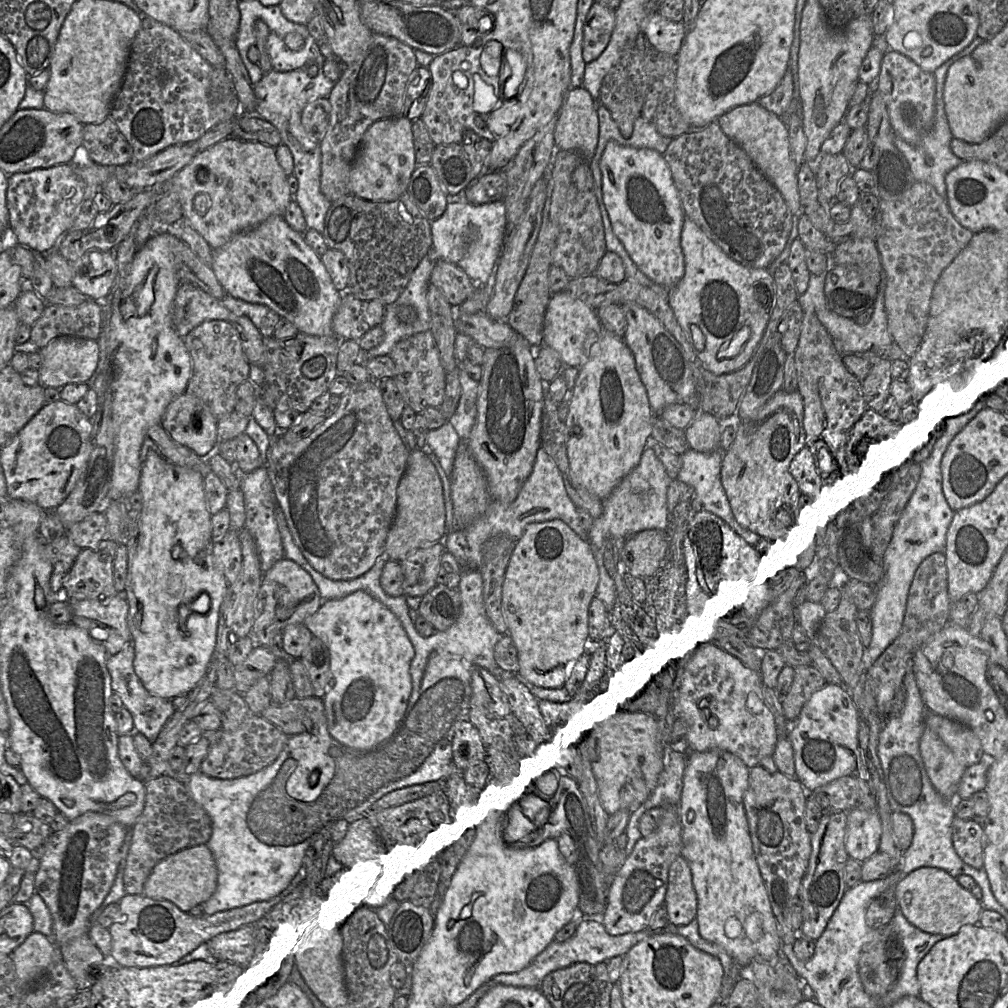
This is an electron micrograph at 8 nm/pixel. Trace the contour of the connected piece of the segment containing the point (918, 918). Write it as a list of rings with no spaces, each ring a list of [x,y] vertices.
[[[920,867],[908,873],[894,887],[898,907],[905,918],[918,929],[944,937],[957,933],[965,925],[977,924],[983,910],[969,890],[946,871],[935,867]]]

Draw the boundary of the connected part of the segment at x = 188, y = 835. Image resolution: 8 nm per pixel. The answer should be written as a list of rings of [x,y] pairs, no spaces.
[[[161,776],[144,783],[145,806],[132,827],[132,836],[125,860],[123,882],[129,896],[144,896],[145,884],[154,868],[164,859],[182,850],[207,845],[212,834],[212,820],[191,796],[184,782]]]

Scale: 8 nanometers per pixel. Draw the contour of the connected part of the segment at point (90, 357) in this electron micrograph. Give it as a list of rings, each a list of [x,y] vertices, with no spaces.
[[[60,336],[39,350],[42,365],[39,383],[44,388],[61,389],[68,384],[82,384],[93,376],[99,357],[95,340]]]

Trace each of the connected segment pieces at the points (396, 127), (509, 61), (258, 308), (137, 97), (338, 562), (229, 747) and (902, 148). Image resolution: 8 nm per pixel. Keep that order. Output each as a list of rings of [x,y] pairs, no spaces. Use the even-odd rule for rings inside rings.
[[[400,115],[374,122],[364,133],[349,177],[349,194],[369,201],[392,201],[407,192],[410,177],[417,166],[415,159],[412,122]]]
[[[485,44],[459,45],[434,56],[428,66],[432,76],[432,87],[421,118],[435,145],[461,144],[466,131],[472,131],[491,143],[495,140],[482,121],[482,113],[496,107],[498,101],[503,98],[516,96],[525,77],[526,63],[518,51],[504,50],[499,81],[498,76],[490,77],[481,68],[480,55],[484,46]]]
[[[181,282],[172,305],[172,323],[176,333],[184,338],[192,329],[204,322],[223,320],[233,323],[236,316],[247,316],[255,327],[259,328],[262,319],[269,311],[270,309],[265,305],[248,303],[235,299],[229,294],[222,299],[216,299],[190,282]]]
[[[142,16],[141,23],[131,45],[121,88],[109,114],[133,149],[130,162],[144,161],[172,145],[192,143],[210,128],[236,116],[241,110],[237,97],[217,104],[210,103],[208,91],[214,67],[176,30],[148,16]]]
[[[374,380],[351,385],[351,387],[340,396],[340,403],[337,410],[327,417],[308,436],[298,441],[285,441],[283,438],[283,431],[279,430],[277,427],[277,433],[271,436],[265,467],[271,480],[278,506],[285,516],[293,541],[316,571],[332,580],[350,580],[365,574],[373,567],[377,558],[385,551],[386,538],[396,514],[397,488],[406,471],[409,453],[410,450],[403,443],[393,426],[393,421],[387,412],[382,394]]]
[[[248,714],[247,717],[242,721],[242,723],[233,731],[224,731],[222,728],[218,731],[222,731],[222,736],[217,741],[217,743],[210,744],[208,753],[206,758],[203,760],[200,771],[204,773],[205,775],[212,777],[212,778],[219,778],[219,779],[235,779],[240,777],[245,777],[254,773],[257,773],[258,771],[264,769],[265,767],[271,765],[280,755],[280,753],[284,750],[289,736],[287,736],[281,729],[279,729],[276,725],[273,723],[265,720],[261,715],[254,715],[254,714]]]
[[[975,37],[973,41],[962,51],[954,55],[947,62],[941,65],[937,70],[935,70],[934,78],[936,84],[935,91],[935,122],[930,130],[930,132],[920,140],[919,144],[911,145],[901,138],[895,136],[894,144],[897,149],[905,156],[907,159],[913,177],[916,181],[926,182],[932,185],[937,193],[947,202],[947,188],[945,183],[946,175],[963,163],[963,161],[958,158],[951,150],[950,144],[954,138],[945,113],[943,91],[947,72],[949,68],[958,60],[963,57],[970,55],[979,45],[985,42],[985,39],[980,37]]]

